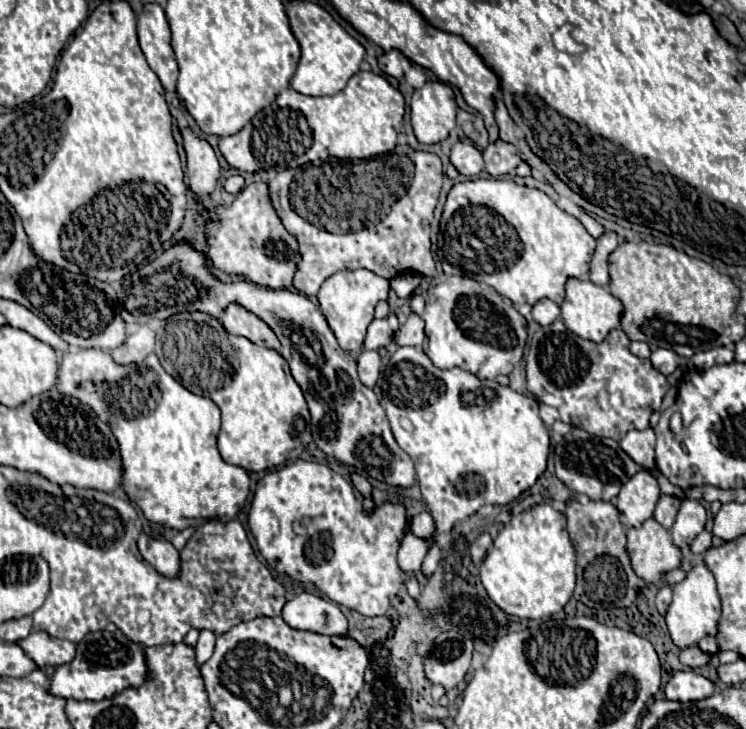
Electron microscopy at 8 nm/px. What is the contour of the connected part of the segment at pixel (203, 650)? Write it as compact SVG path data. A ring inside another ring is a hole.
M201 632L199 642L195 646L195 650L197 650L197 664L203 664L203 662L209 660L209 656L213 654L213 648L215 648L215 638L217 638L215 632Z

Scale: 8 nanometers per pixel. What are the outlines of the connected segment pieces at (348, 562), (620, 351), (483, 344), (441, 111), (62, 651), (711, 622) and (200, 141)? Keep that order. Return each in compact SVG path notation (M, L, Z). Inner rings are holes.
M295 460L277 472L265 474L257 482L257 490L249 510L249 528L255 536L259 552L267 564L297 582L311 582L333 602L357 610L363 616L381 616L405 582L405 572L397 566L397 550L407 526L407 514L401 504L385 502L373 514L367 514L353 496L351 484L325 464Z
M557 318L553 324L539 328L531 338L525 356L527 390L539 402L557 408L565 424L593 436L621 440L629 430L643 430L649 426L651 412L659 410L669 384L647 358L629 352L629 342L621 328L609 332L601 344L577 338Z
M451 276L445 278L441 284L431 286L425 296L425 334L427 334L427 348L425 354L431 358L431 362L437 368L453 368L459 366L467 372L473 372L477 378L493 380L499 374L509 374L515 364L521 362L523 350L525 350L525 340L527 340L527 320L513 308L509 298L503 298L497 294L493 288L487 290L485 284L473 280L473 278L463 278L463 276Z
M427 82L411 96L411 126L421 144L437 144L455 126L455 94L443 82Z
M31 632L25 640L19 640L17 644L39 668L61 666L65 662L71 662L75 656L73 642L53 638L47 632Z
M703 564L693 566L687 572L687 576L673 586L673 600L665 614L665 622L667 622L673 644L679 648L689 648L689 646L697 644L707 634L715 636L719 616L721 616L721 600L717 594L713 574Z
M191 128L180 129L180 132L187 156L185 174L187 174L189 190L199 200L203 200L215 190L217 174L221 166L217 166L217 156L205 138L198 136Z

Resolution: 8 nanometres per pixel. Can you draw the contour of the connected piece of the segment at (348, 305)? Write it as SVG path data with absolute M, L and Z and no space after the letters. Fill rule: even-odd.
M365 268L341 270L323 282L323 286L319 288L319 294L317 294L319 310L325 316L329 328L333 330L341 348L345 348L351 354L361 352L367 326L373 320L373 308L379 300L387 300L387 292L389 292L389 280L369 272Z

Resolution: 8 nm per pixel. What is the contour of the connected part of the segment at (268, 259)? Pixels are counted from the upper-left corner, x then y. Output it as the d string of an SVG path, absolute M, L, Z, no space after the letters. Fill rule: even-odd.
M253 182L245 186L237 194L235 202L225 208L219 206L215 216L217 220L209 222L207 226L209 256L215 268L245 276L259 286L293 290L293 274L299 264L297 238L281 224L281 218L269 200L269 188L265 182Z

